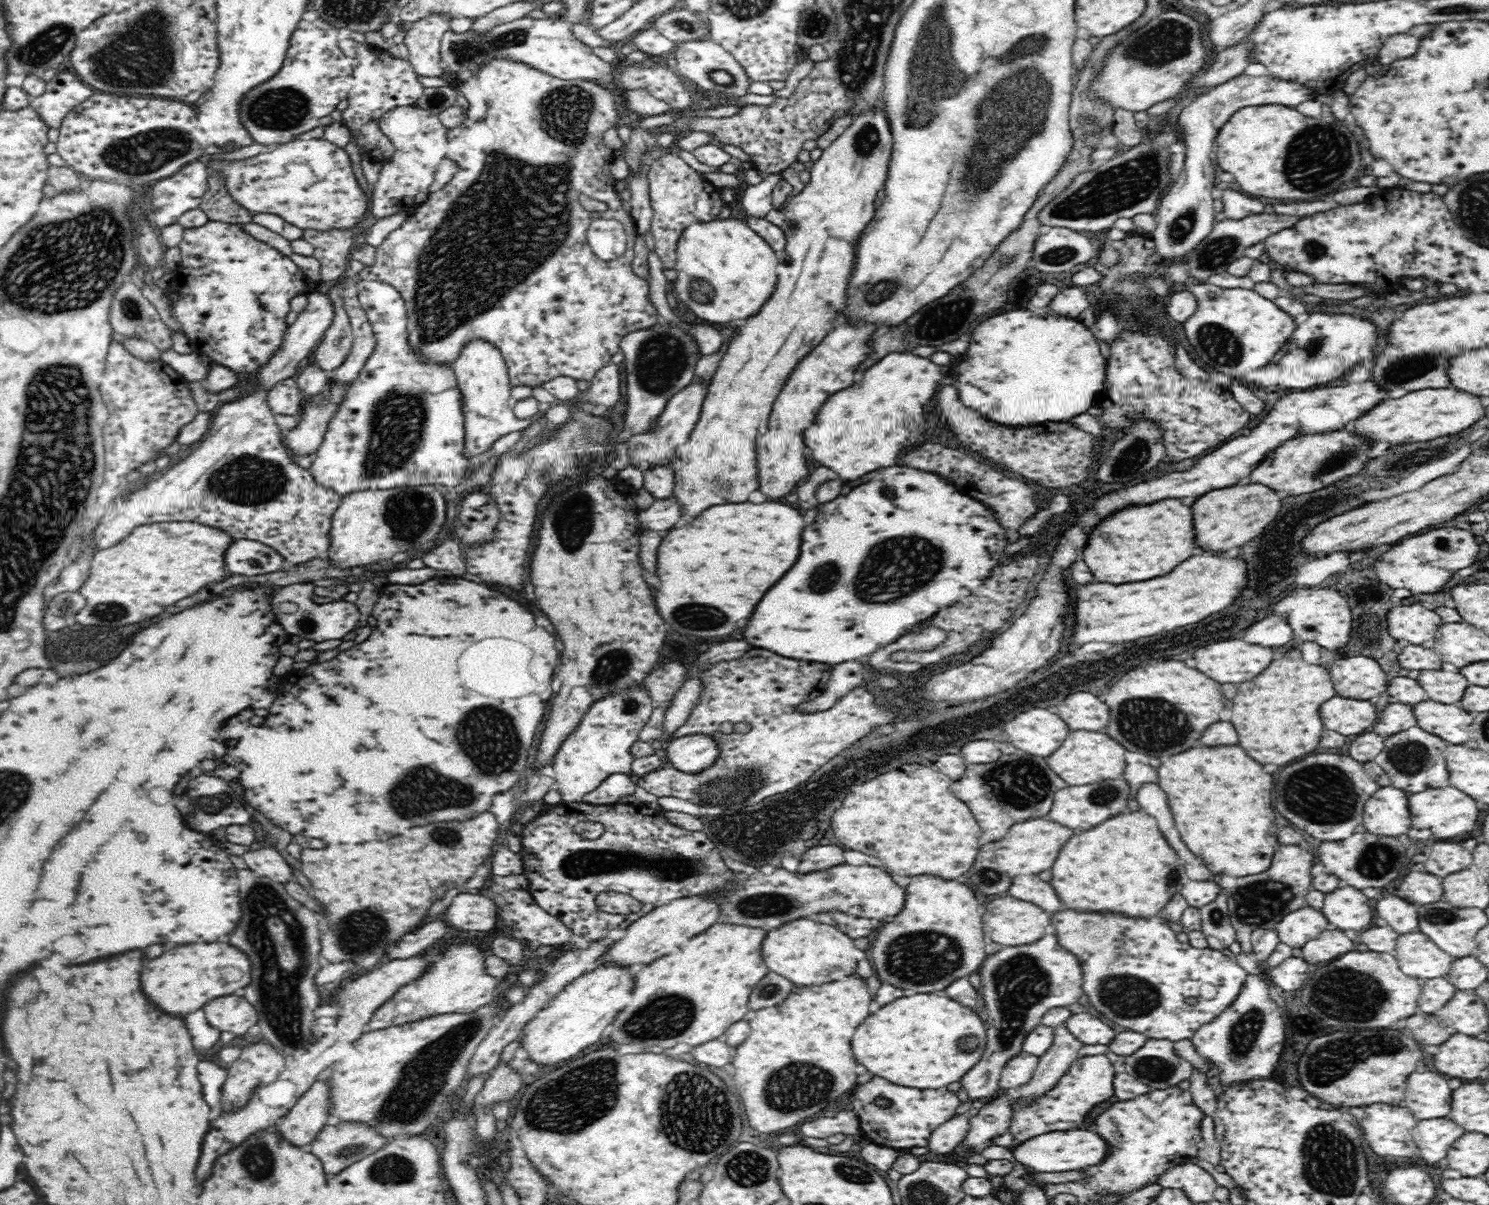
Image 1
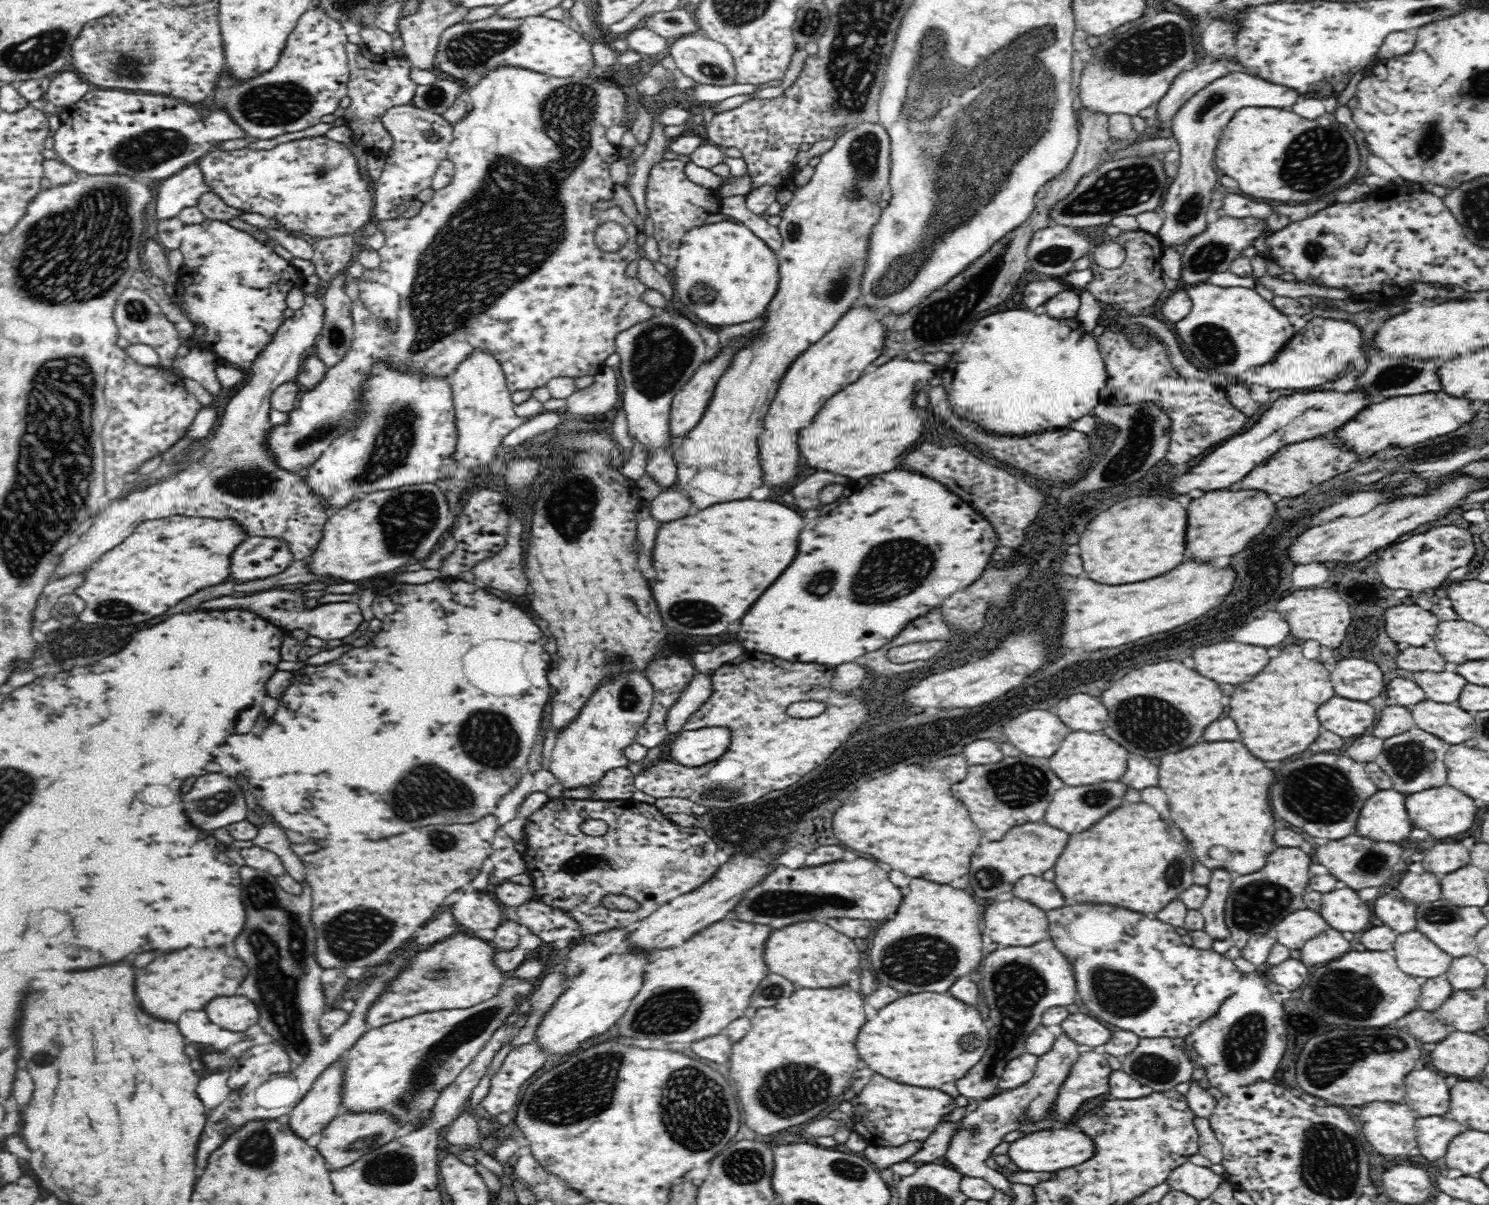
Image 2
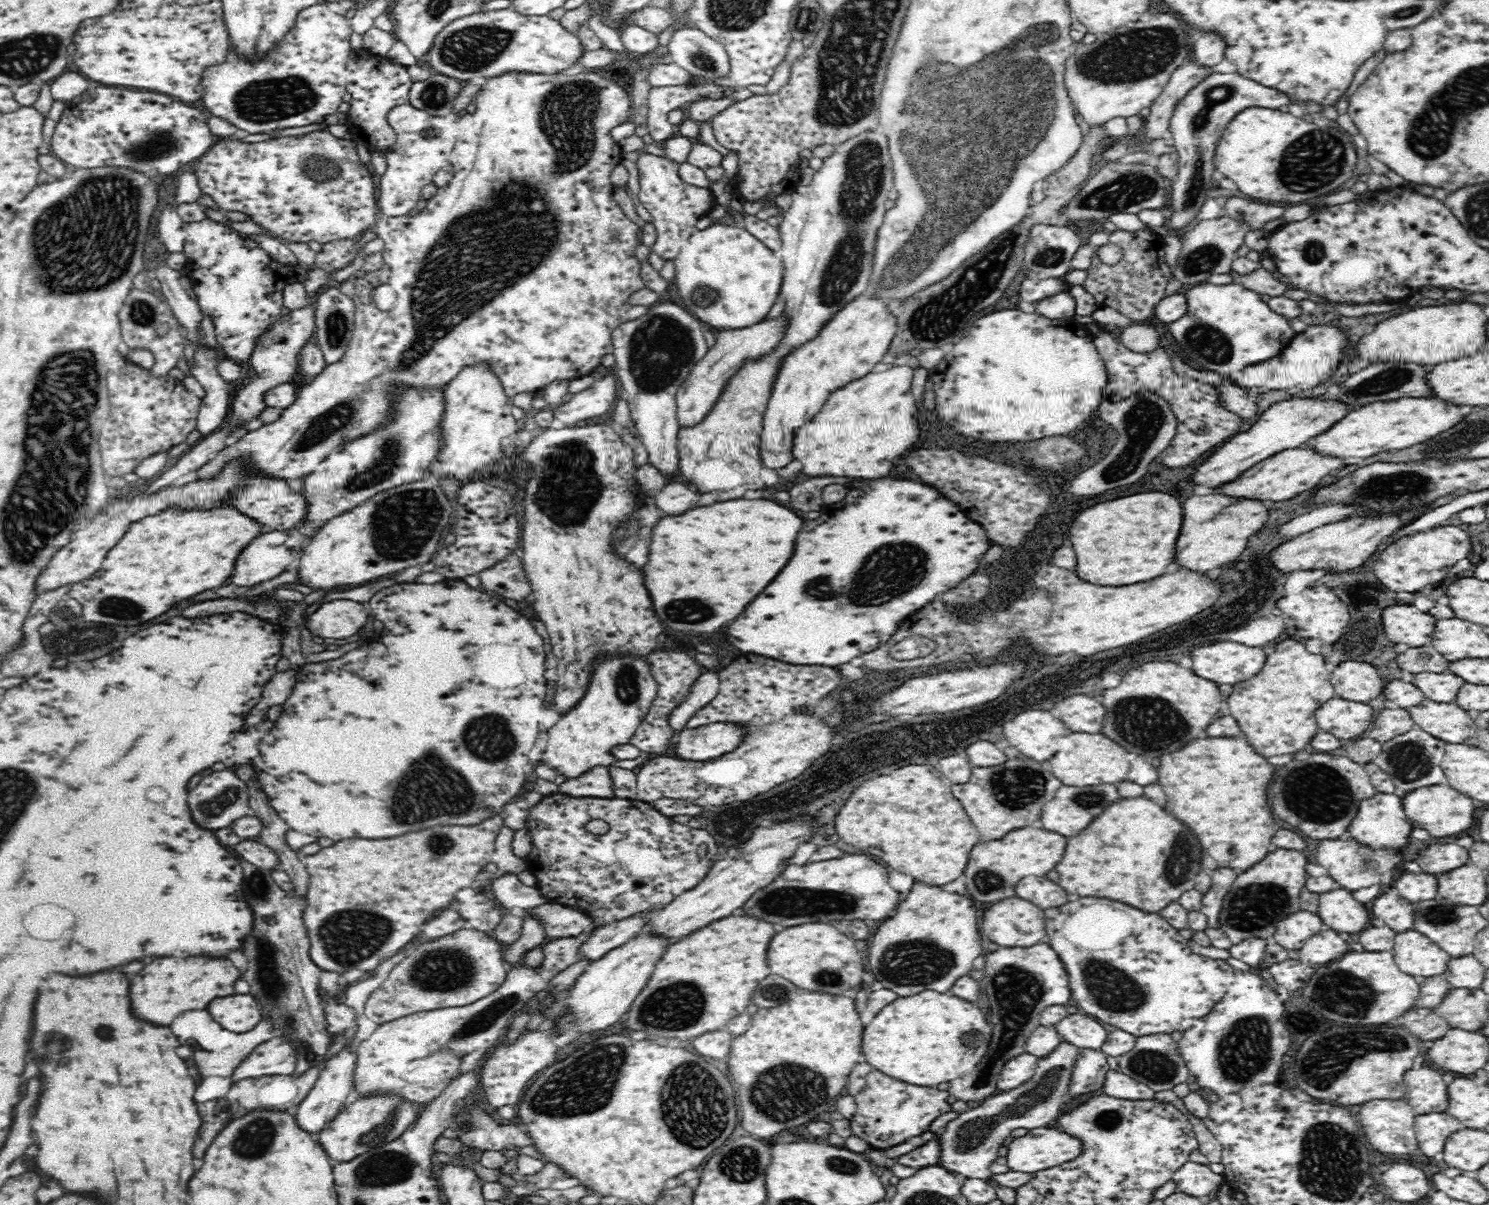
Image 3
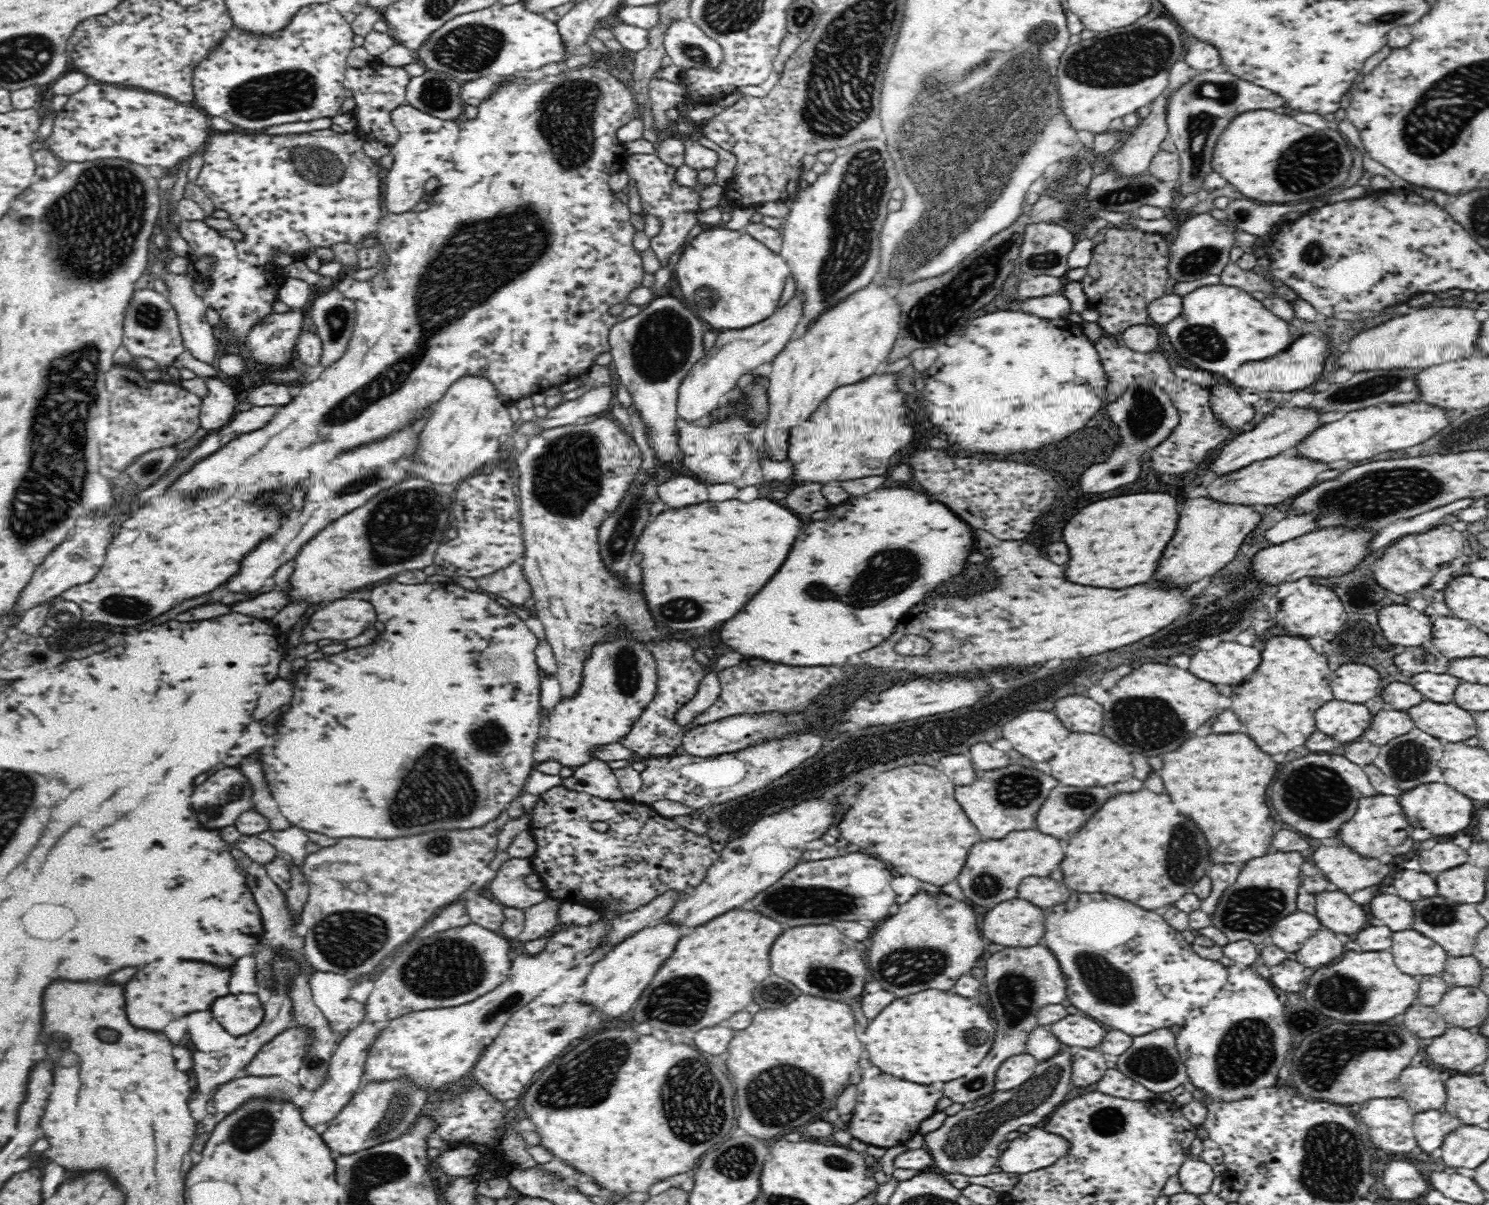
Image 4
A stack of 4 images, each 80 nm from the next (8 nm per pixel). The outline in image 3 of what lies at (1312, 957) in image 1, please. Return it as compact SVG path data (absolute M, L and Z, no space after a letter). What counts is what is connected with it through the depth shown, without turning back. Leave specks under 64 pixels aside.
M1326 930L1319 932L1304 942L1302 948L1298 949L1298 960L1308 968L1316 968L1316 964L1328 964L1342 954L1348 952L1346 942L1340 938L1338 932Z

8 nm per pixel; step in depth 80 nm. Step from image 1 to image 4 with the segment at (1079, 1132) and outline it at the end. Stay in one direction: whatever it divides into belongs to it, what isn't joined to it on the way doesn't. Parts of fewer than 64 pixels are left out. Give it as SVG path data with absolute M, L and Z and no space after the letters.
M1034 1127L1026 1133L1020 1133L998 1156L996 1166L1002 1172L1026 1174L1054 1164L1058 1158L1068 1154L1070 1143L1066 1139Z

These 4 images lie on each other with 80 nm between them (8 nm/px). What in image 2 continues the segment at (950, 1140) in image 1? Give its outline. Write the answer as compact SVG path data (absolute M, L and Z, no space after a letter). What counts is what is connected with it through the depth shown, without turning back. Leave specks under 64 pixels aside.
M940 1123L924 1141L922 1148L904 1161L910 1161L910 1163L916 1163L916 1165L920 1166L926 1163L933 1163L936 1158L942 1158L946 1154L946 1148L950 1144L950 1138L952 1138L954 1130L956 1130L954 1123Z

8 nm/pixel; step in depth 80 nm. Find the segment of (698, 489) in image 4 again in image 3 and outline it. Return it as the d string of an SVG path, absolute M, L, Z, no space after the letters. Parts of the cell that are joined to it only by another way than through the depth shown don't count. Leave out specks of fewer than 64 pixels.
M667 480L660 490L654 492L653 497L658 508L668 516L678 516L690 508L704 504L702 494L679 481Z

